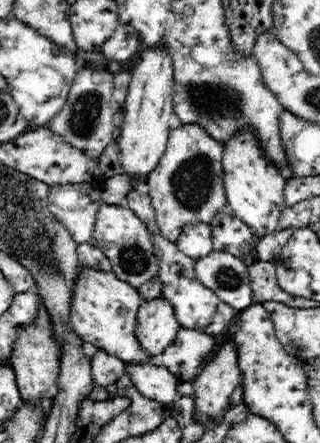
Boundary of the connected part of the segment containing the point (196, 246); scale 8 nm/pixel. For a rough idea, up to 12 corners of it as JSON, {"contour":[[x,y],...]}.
{"contour":[[210,225],[183,226],[175,243],[197,261],[213,251]]}

